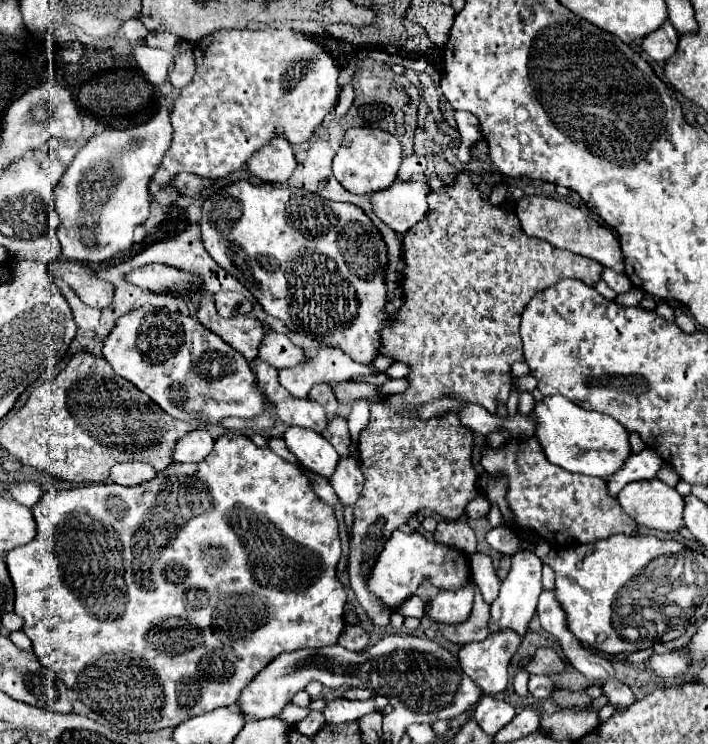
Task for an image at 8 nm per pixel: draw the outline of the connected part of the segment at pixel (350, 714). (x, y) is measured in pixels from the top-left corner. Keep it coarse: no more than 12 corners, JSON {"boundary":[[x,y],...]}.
{"boundary":[[333,699],[323,715],[327,723],[349,723],[380,711],[389,699]]}

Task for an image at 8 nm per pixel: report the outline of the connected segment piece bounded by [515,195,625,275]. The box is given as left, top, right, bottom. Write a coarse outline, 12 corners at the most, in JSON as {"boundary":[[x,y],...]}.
{"boundary":[[525,195],[523,231],[621,275],[623,251],[579,207]]}

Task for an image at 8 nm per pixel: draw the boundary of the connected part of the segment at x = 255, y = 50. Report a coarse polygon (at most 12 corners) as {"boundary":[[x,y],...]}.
{"boundary":[[291,29],[195,49],[155,173],[217,179],[305,143],[339,69]]}

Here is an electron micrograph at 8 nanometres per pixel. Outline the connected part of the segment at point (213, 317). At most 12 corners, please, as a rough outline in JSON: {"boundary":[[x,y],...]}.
{"boundary":[[209,299],[197,317],[249,363],[265,337],[261,321],[247,315],[219,317]]}

